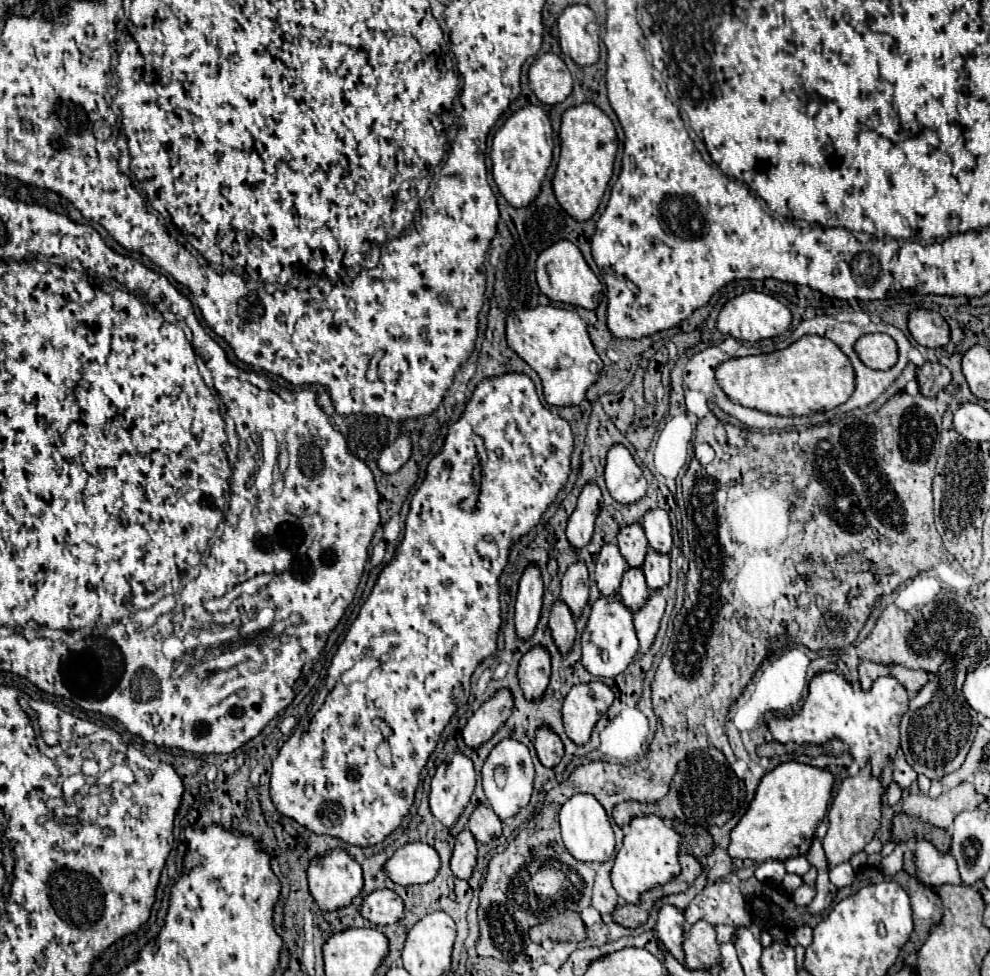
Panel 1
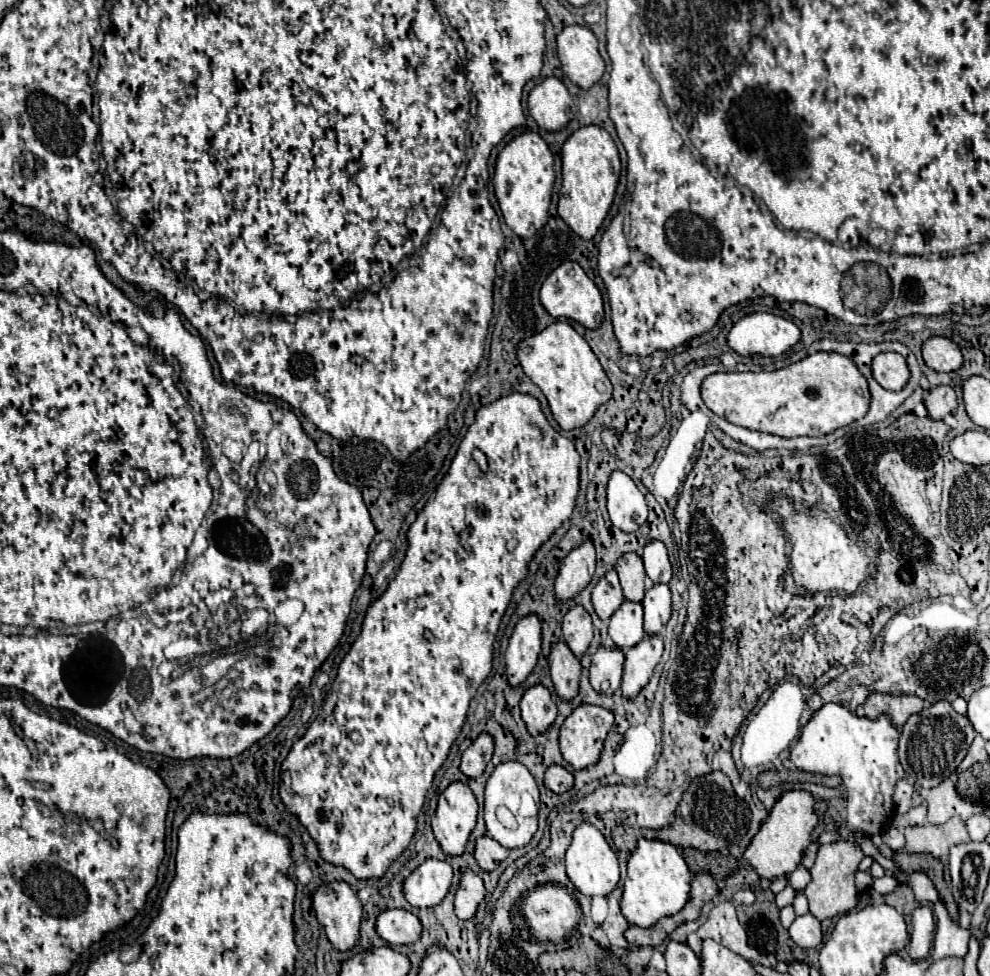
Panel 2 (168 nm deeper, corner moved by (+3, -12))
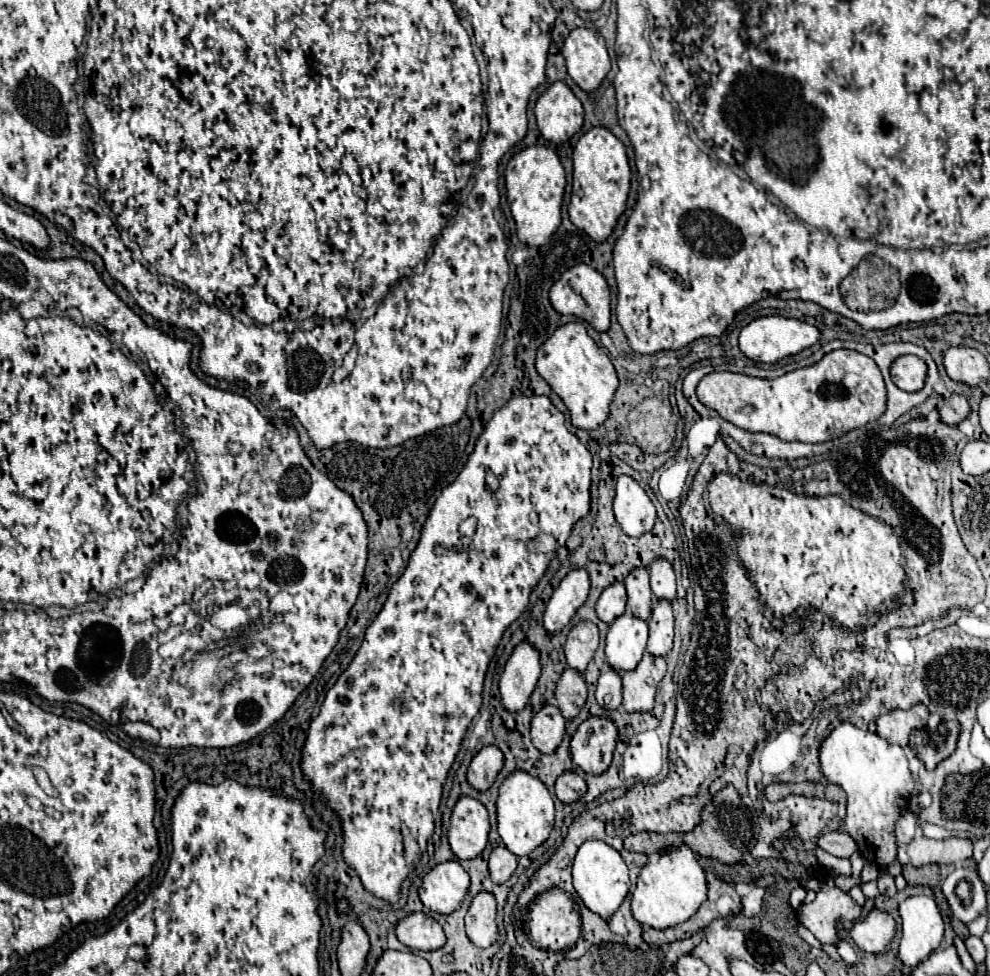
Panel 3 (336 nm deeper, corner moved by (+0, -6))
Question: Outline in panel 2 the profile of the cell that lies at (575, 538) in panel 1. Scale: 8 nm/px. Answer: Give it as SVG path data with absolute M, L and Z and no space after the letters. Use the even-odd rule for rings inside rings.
M586 537L578 547L574 547L562 561L560 573L556 577L556 599L572 599L578 595L592 579L596 565L596 551L590 537Z

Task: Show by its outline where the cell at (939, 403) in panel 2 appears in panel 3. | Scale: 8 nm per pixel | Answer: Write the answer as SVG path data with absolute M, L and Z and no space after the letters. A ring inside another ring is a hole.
M951 395L941 407L939 407L939 413L941 413L941 421L947 423L947 425L959 425L969 413L971 413L971 407L967 403L965 397L961 395Z

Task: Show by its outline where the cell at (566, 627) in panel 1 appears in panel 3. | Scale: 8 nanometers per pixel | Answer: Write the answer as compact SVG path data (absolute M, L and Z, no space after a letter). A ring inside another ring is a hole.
M567 667L557 683L555 699L557 699L557 707L559 707L561 715L567 721L575 719L587 699L587 685L585 685L583 675L579 671Z

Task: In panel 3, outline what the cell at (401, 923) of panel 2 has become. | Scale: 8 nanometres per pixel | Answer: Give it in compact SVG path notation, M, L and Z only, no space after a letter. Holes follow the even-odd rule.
M421 911L401 919L395 931L397 939L415 951L435 951L445 945L443 927Z

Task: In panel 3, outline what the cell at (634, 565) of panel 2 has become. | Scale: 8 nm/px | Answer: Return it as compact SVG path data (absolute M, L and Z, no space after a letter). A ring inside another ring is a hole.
M635 569L627 575L623 581L627 589L627 609L637 617L637 619L649 619L651 607L653 607L653 593L649 587L649 573L647 569Z

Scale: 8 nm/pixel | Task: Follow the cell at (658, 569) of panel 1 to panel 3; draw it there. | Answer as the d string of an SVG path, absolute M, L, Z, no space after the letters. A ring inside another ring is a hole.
M655 601L653 613L647 621L649 641L647 653L653 657L667 657L673 649L673 609L669 601Z

